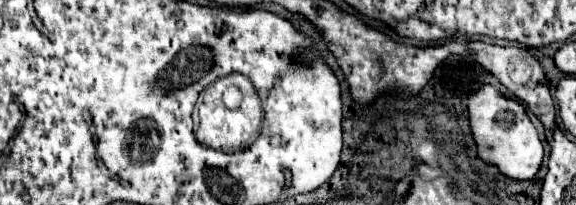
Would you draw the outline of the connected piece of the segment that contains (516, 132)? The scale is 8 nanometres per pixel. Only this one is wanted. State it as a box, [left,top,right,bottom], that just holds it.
[467,86,543,180]

